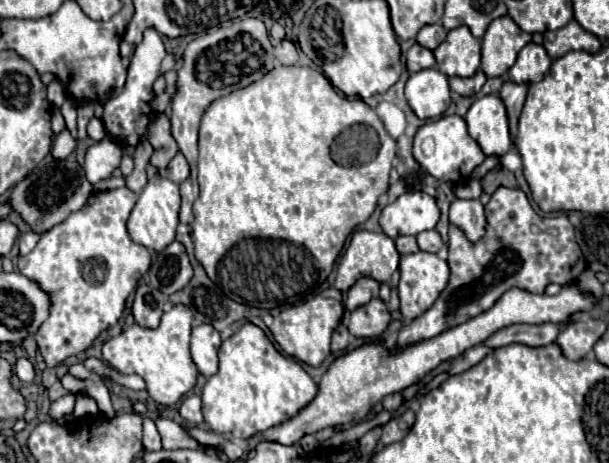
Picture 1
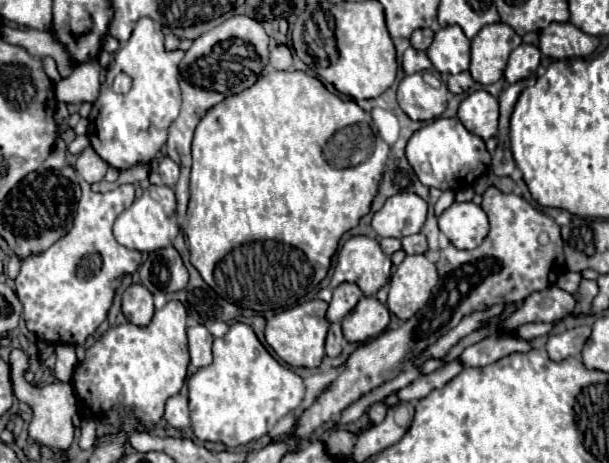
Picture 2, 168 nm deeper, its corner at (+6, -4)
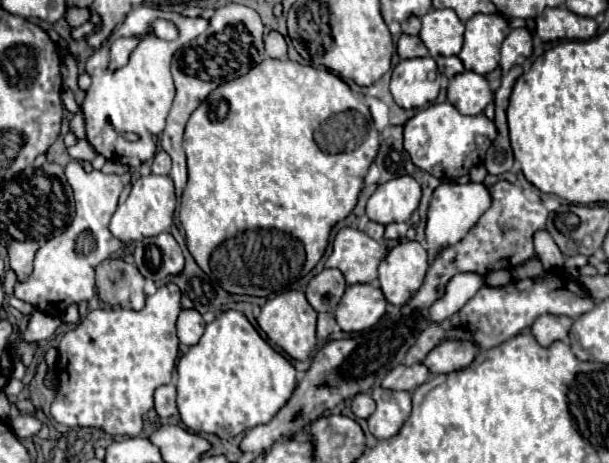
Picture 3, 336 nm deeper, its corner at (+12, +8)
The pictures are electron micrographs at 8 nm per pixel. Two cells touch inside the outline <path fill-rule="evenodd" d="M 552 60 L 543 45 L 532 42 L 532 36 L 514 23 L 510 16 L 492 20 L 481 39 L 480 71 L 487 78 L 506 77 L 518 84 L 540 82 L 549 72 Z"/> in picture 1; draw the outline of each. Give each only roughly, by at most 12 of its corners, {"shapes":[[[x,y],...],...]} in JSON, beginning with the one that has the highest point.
{"shapes":[[[510,16],[481,39],[480,71],[506,77],[532,36]],[[530,41],[518,52],[507,78],[540,82],[552,60],[543,45]]]}

